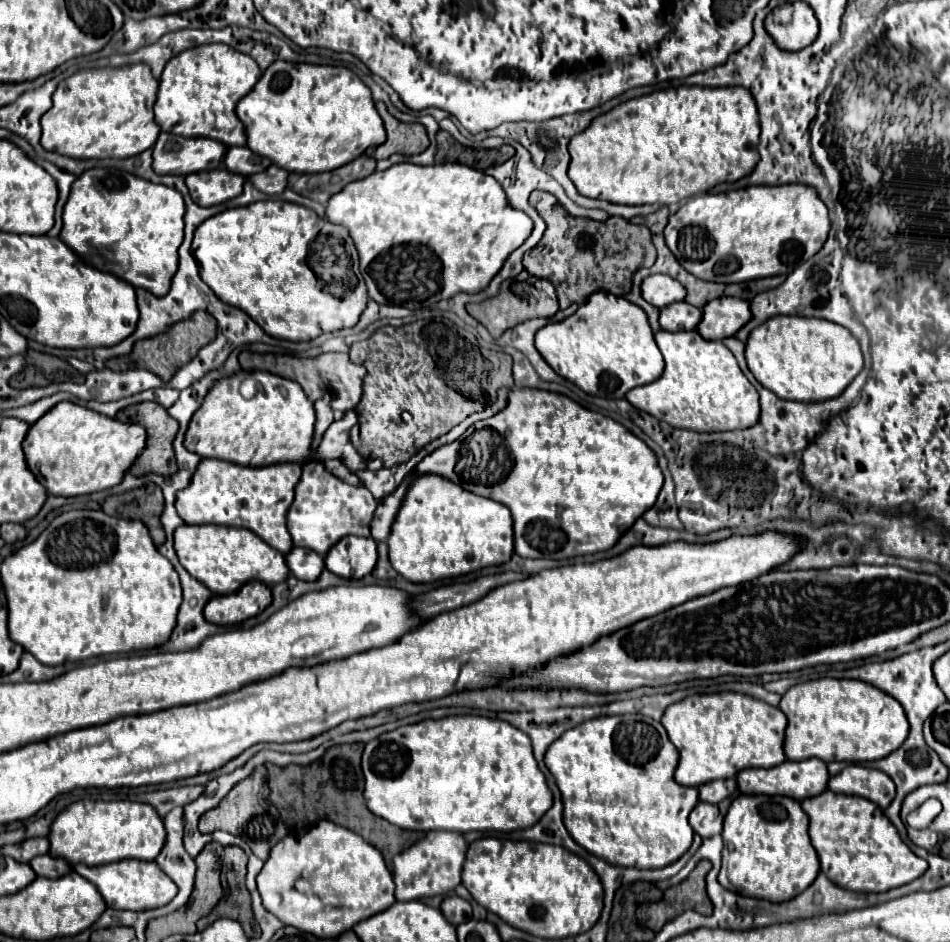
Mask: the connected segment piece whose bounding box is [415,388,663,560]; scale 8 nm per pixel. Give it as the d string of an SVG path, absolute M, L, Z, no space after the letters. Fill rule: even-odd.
M513 388L509 392L507 398L507 406L497 412L495 416L487 418L487 420L479 420L473 426L467 428L467 432L457 438L451 444L443 444L439 446L435 452L431 452L429 456L425 456L417 466L415 466L415 474L441 474L449 480L453 480L455 484L463 486L465 490L491 498L495 502L505 504L511 510L513 516L513 540L515 540L515 554L523 556L523 558L555 558L555 560L563 560L563 558L571 558L571 556L581 556L581 554L593 554L593 552L603 552L609 550L631 526L633 522L645 512L649 510L649 506L653 506L653 502L657 500L657 494L663 486L663 474L661 468L657 466L657 458L651 452L651 448L639 440L637 436L633 436L625 426L621 426L619 422L615 422L613 418L603 416L601 412L591 412L583 406L579 406L577 402L573 402L571 398L557 394L557 392L547 392L547 390L537 390L537 388Z

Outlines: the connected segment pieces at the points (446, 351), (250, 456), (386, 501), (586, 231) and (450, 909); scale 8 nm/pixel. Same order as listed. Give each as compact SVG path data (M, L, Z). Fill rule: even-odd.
M441 318L441 320L415 320L411 324L405 324L401 328L395 328L395 326L381 326L371 338L367 340L361 340L361 342L355 342L349 350L349 356L351 356L351 362L355 364L363 364L367 368L367 374L363 378L363 396L361 396L361 402L357 404L355 412L359 416L359 422L351 428L351 444L355 446L355 450L363 456L363 458L381 458L385 468L389 466L395 466L395 464L401 464L405 460L409 460L413 454L417 454L421 450L421 446L425 446L429 440L435 440L443 434L447 434L455 424L459 424L461 420L465 420L469 414L477 412L477 410L483 410L485 406L493 404L495 398L497 398L497 390L501 386L513 386L513 378L511 378L511 358L507 354L499 354L495 350L487 350L487 348L481 348L477 338L473 334L469 334L467 330L455 326L451 320L447 318Z
M239 370L229 378L219 378L213 384L213 388L207 392L201 408L193 414L189 428L185 432L185 448L189 448L189 452L199 454L201 458L219 458L219 460L227 460L227 462L241 464L241 466L267 466L267 464L275 464L275 462L303 462L311 454L309 446L311 446L311 438L313 438L313 424L315 424L313 404L309 404L309 398L305 396L305 392L301 390L301 386L297 382L281 378L277 374L269 374L269 372ZM245 378L255 378L263 388L265 398L245 400L239 394L239 384Z
M411 476L405 478L405 482L401 482L401 486L393 494L385 496L379 502L379 506L375 510L375 516L373 516L373 522L371 522L371 536L375 540L387 540L389 530L391 530L391 524L395 520L395 514L399 510L401 500L403 500L403 494L405 494L405 490L409 486L409 480L411 480Z
M533 192L529 202L545 218L547 230L541 242L525 254L523 266L531 274L549 278L555 284L559 304L583 304L599 290L625 296L633 286L633 274L639 268L655 264L657 254L651 244L651 234L643 224L631 224L619 216L611 216L605 222L575 218L547 192Z
M447 896L441 902L441 912L453 926L459 926L471 918L471 904L459 896Z

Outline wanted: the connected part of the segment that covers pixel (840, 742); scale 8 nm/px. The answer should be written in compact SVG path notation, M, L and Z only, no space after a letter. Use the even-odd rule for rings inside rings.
M817 678L795 684L783 694L779 708L789 720L783 746L789 760L879 760L895 752L909 734L909 722L903 706L893 696L863 680Z

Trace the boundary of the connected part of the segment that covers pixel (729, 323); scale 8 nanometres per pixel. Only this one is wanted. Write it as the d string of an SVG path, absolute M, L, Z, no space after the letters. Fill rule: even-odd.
M717 298L709 302L705 308L705 318L701 320L701 326L697 326L699 334L709 340L723 340L729 336L735 336L751 318L749 302L741 298Z

